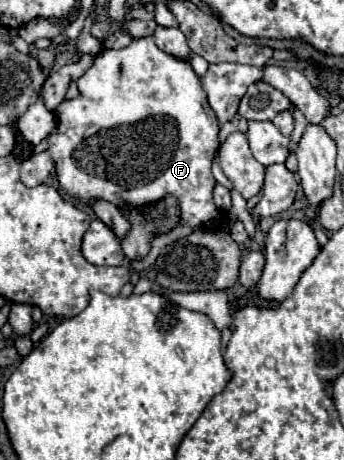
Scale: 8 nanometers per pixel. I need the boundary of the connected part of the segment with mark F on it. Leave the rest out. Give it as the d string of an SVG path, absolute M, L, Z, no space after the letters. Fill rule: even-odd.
M141 37L123 49L103 49L97 53L93 65L77 79L77 85L81 97L65 99L57 105L57 125L45 139L55 163L57 181L67 195L83 205L103 199L115 207L129 205L135 209L173 195L181 203L179 225L199 229L219 227L225 221L227 213L221 213L213 203L215 179L211 175L211 163L219 149L219 123L189 61L161 51L153 37ZM149 115L149 123L139 123Z

